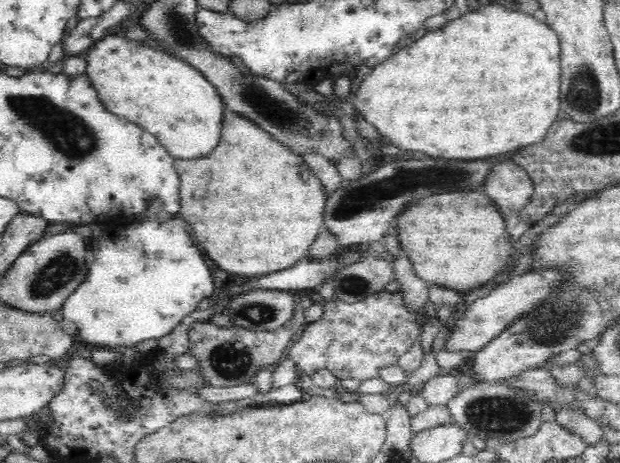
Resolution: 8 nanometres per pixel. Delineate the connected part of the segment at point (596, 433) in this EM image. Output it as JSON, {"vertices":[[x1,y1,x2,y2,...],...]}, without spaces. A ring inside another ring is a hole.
{"vertices":[[559,409,556,411,555,421,571,433,580,435,588,447,598,445,604,437,599,423,588,417,582,409]]}

